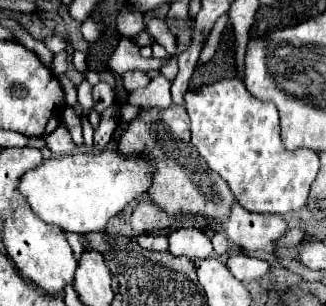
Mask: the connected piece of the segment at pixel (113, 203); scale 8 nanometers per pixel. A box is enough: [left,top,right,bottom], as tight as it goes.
[19,143,155,235]

